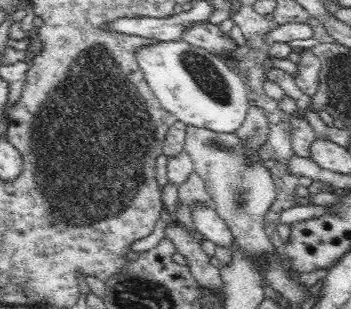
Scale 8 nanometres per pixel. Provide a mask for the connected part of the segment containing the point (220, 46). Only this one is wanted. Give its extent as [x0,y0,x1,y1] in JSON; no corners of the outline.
[181,21,239,57]

